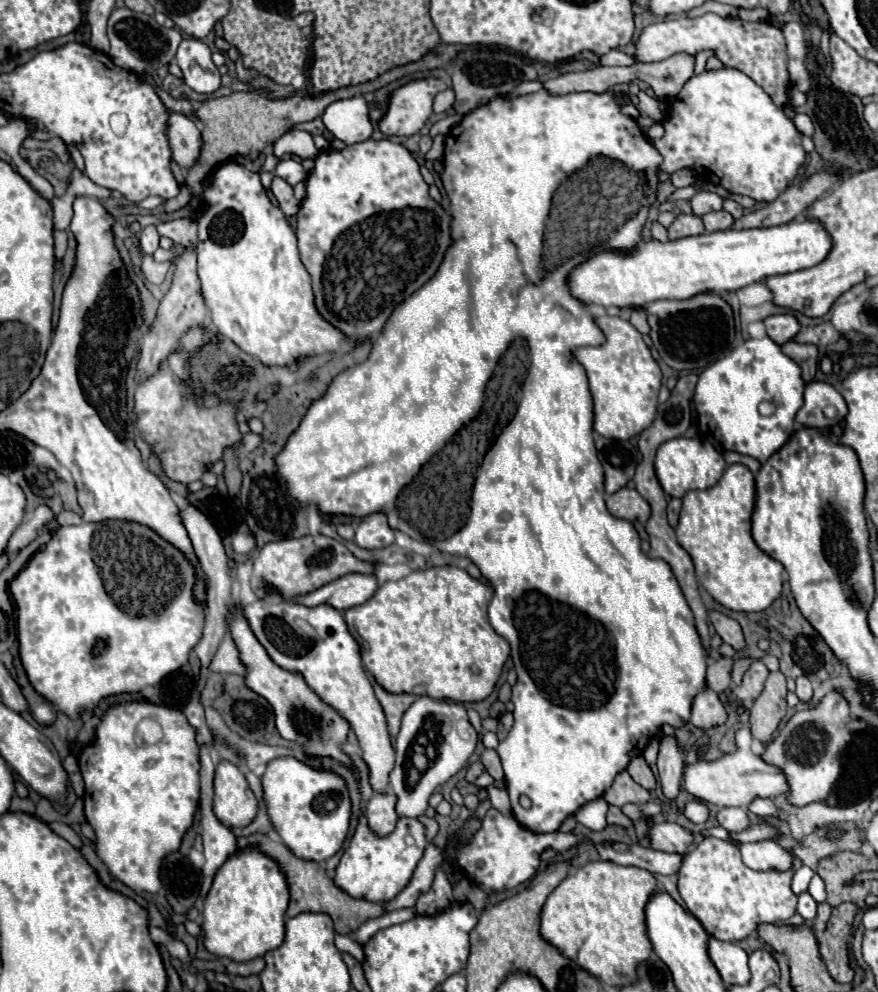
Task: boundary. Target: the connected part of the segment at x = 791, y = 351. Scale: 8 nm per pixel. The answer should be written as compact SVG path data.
M788 341L782 345L782 351L800 365L802 369L802 379L806 383L810 383L816 375L816 367L818 367L818 349L816 345L802 345L796 341Z

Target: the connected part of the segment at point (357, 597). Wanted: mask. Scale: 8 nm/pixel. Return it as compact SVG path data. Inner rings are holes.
M350 573L344 575L304 597L298 597L298 603L304 603L308 607L316 607L320 603L328 603L336 607L338 611L344 611L354 605L366 603L374 591L378 589L376 575L362 575L362 573Z

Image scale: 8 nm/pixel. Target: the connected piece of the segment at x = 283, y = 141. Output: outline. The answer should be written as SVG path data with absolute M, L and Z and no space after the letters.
M288 131L286 135L282 135L276 143L274 143L274 155L282 157L284 154L293 154L308 159L316 157L319 150L316 149L314 139L310 133L306 131Z

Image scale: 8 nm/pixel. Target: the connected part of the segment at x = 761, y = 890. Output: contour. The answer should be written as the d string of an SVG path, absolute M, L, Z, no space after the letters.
M706 837L700 845L696 845L694 849L690 849L684 857L684 863L678 871L678 891L680 897L684 899L688 911L702 923L702 927L716 939L722 941L740 941L744 937L748 937L750 933L756 931L756 927L760 923L782 923L786 919L790 919L796 913L796 895L790 889L792 883L792 875L796 873L796 869L800 869L802 861L792 855L792 867L788 871L754 871L748 869L742 859L740 859L740 851L734 843L730 841L722 841L716 837Z

